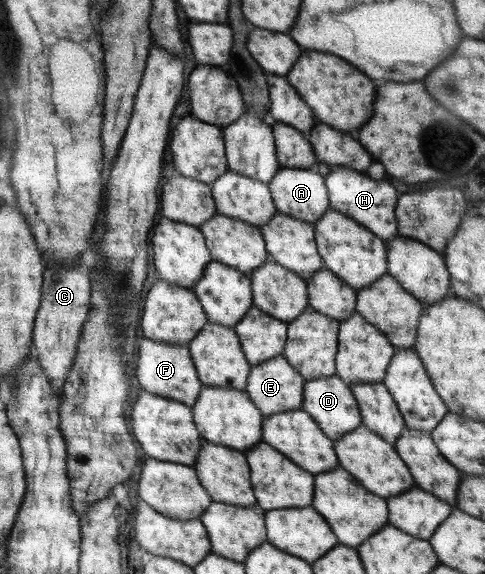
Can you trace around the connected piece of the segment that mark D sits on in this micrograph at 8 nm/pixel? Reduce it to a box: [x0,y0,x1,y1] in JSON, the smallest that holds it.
[300,375,362,441]

